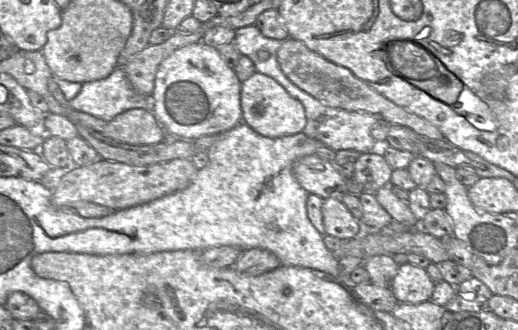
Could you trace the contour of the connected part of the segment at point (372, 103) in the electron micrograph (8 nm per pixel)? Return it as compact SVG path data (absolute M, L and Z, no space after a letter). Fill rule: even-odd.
M292 38L283 41L277 60L284 75L297 87L326 106L346 111L369 112L390 124L411 128L425 138L441 140L442 132L426 119L406 111L358 79L349 69L337 65L310 50L303 42Z

